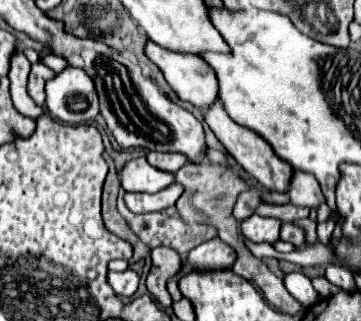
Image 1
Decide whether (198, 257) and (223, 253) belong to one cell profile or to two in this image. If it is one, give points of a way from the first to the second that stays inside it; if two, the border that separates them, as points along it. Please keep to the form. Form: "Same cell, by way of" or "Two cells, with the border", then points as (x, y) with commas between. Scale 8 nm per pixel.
Same cell, by way of (210, 262)

